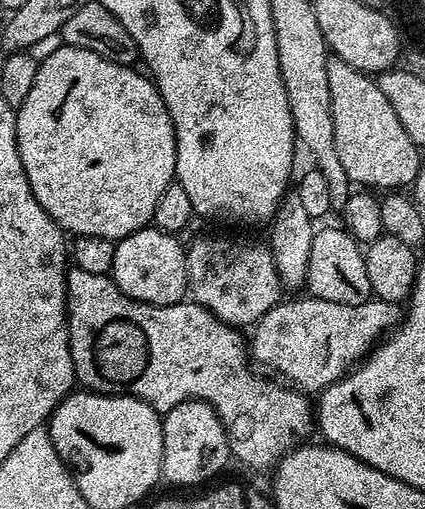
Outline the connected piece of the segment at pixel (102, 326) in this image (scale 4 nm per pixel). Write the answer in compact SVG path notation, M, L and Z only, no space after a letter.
M72 266L67 273L67 332L69 333L69 341L71 342L71 356L73 357L73 365L75 366L75 377L86 390L96 391L102 395L136 395L138 399L145 401L154 411L160 413L165 413L169 409L173 409L179 405L181 401L185 401L186 399L204 399L205 402L211 404L211 407L217 413L217 417L221 421L221 425L225 429L227 444L231 450L231 455L234 456L234 458L239 458L247 467L268 466L267 468L270 468L284 452L300 442L299 435L305 434L310 427L312 430L312 400L310 403L310 401L307 400L310 398L308 398L304 392L290 385L284 385L282 382L276 381L274 378L268 377L266 374L256 370L249 362L249 343L245 338L244 332L230 327L227 323L221 322L212 311L205 309L199 303L184 301L182 303L174 303L173 305L165 305L164 307L142 303L141 301L128 297L127 294L117 286L115 280L112 279L110 275L85 273L85 269Z

